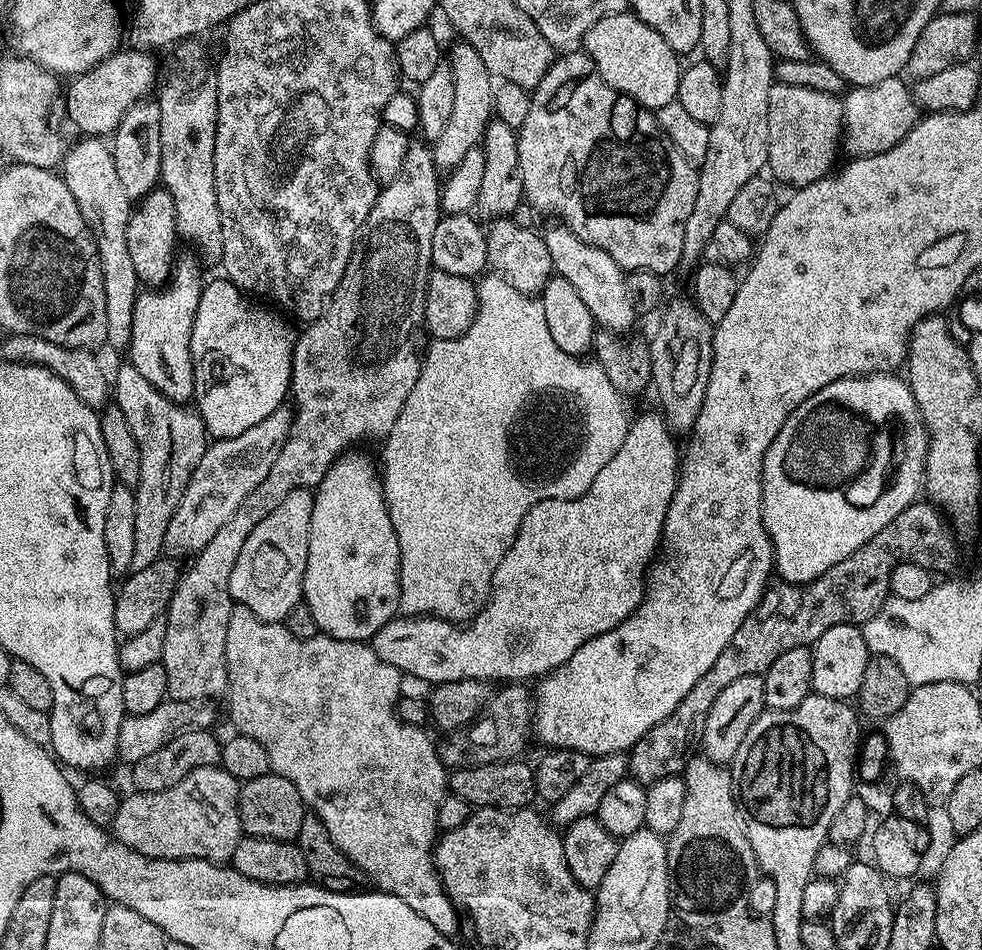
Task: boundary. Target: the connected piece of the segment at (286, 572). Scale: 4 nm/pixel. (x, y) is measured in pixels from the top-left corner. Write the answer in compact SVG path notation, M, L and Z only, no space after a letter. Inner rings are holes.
M295 488L282 498L282 502L250 530L250 538L242 545L242 554L238 554L238 562L234 562L234 571L230 574L230 594L239 607L253 612L258 618L273 622L287 621L290 610L301 603L304 595L304 575L306 574L306 558L310 542L310 518L314 514L316 497L313 489Z

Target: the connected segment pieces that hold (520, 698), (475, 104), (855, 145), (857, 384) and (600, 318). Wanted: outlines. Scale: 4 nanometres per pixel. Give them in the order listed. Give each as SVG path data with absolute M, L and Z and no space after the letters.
M508 682L503 685L504 688L493 695L490 703L487 705L486 711L477 716L467 728L457 730L447 737L448 740L443 745L439 745L438 751L440 760L449 769L467 768L478 764L493 764L499 760L514 760L521 755L520 751L528 744L528 736L534 732L534 696L531 691L528 692L523 683Z
M456 42L452 48L450 67L454 78L454 110L446 122L446 130L442 130L442 138L431 145L432 157L440 170L458 167L464 155L483 141L484 127L494 116L494 77L486 70L486 62L482 62L478 50L474 50L474 46L469 44Z
M891 76L877 84L849 87L842 97L844 106L844 130L842 148L849 157L873 156L890 150L890 146L898 146L902 138L920 119L922 112L915 100L909 85L903 84L900 76Z
M877 372L871 376L848 376L822 386L786 418L782 430L764 455L762 510L773 548L777 575L785 583L808 584L831 566L849 557L882 526L894 522L902 510L917 503L924 487L924 463L928 431L907 379Z
M552 222L548 229L543 229L542 235L546 250L550 250L555 275L566 278L566 282L570 282L574 290L578 290L582 302L586 302L586 307L596 319L597 325L617 334L631 333L635 329L632 327L638 320L638 313L626 291L625 269L620 268L618 262L614 262L614 258L606 254L606 250L587 244L585 240L578 238L578 234L564 227L563 223Z

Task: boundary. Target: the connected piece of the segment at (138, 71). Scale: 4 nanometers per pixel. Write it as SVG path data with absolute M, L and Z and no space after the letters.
M144 50L132 52L117 51L107 60L93 66L89 72L75 77L67 85L68 120L88 138L104 138L115 132L122 122L126 110L149 95L152 83L156 80L156 64Z

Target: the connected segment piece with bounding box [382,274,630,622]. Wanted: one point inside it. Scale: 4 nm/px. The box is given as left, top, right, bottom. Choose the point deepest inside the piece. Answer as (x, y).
(501, 418)

